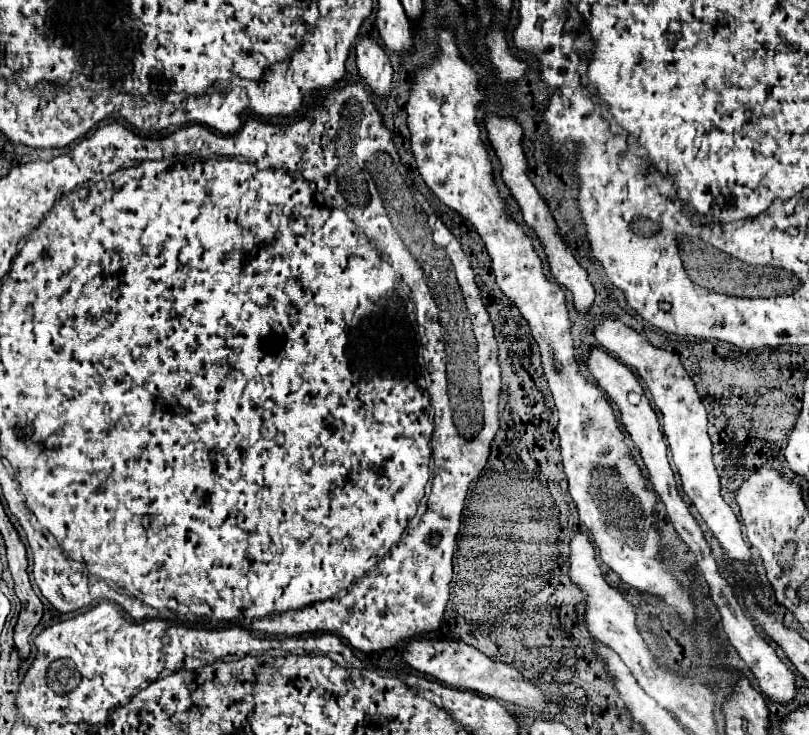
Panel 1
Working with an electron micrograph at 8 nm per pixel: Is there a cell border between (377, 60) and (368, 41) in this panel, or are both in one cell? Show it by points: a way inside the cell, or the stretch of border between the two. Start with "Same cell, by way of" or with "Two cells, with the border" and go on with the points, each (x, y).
Same cell, by way of (373, 51)

